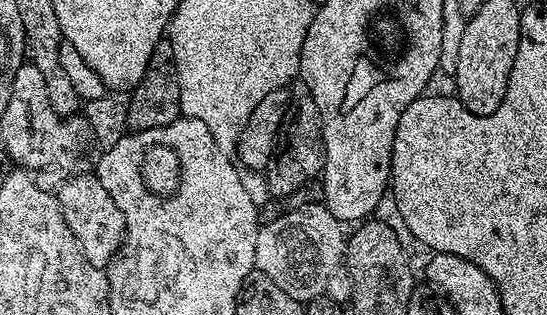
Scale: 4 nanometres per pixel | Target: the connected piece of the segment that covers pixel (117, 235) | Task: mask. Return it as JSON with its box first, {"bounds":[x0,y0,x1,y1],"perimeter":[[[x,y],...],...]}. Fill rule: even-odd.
{"bounds":[57,174,125,268],"perimeter":[[[83,174],[71,177],[71,180],[57,191],[59,207],[63,210],[65,225],[73,229],[73,237],[77,237],[89,265],[106,268],[107,264],[118,255],[119,247],[123,244],[125,217],[121,209],[117,209],[117,201],[113,201],[113,197],[109,197],[109,193],[105,190],[105,185],[101,185],[98,174]]]}

